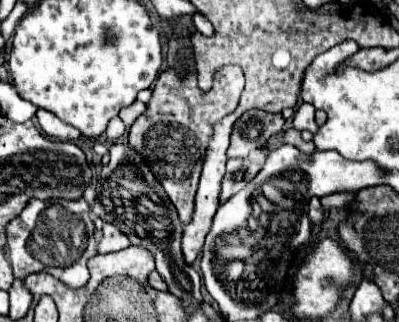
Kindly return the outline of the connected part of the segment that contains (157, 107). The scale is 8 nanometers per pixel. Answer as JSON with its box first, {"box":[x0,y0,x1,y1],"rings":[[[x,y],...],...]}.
{"box":[130,66,244,224],"rings":[[[226,66],[218,70],[214,86],[208,94],[200,92],[192,70],[188,70],[184,76],[180,76],[176,70],[166,70],[154,84],[152,100],[146,104],[146,112],[138,116],[130,128],[130,146],[144,156],[158,182],[164,186],[182,224],[192,220],[200,164],[204,162],[204,148],[212,138],[212,122],[220,120],[224,114],[230,114],[238,106],[242,90],[244,74],[240,66]]]}

